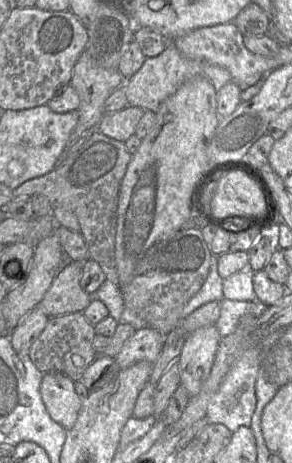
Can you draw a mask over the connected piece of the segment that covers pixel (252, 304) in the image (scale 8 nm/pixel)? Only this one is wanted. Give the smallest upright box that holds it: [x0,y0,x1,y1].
[214,298,269,338]

